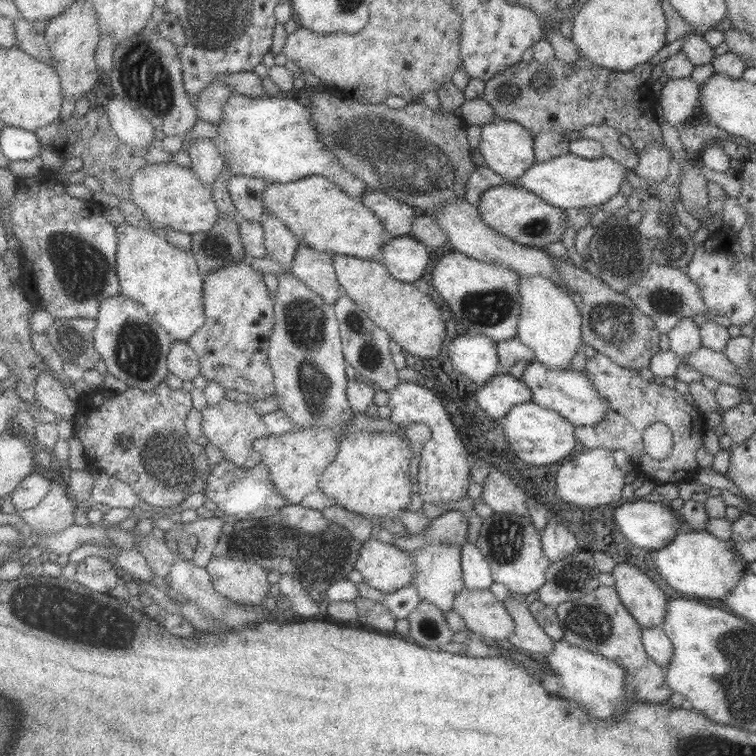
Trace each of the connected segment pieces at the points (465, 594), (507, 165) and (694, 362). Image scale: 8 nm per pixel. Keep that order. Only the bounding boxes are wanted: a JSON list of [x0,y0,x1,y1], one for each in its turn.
[[453,588,514,645],[478,118,536,184],[681,346,746,389]]

